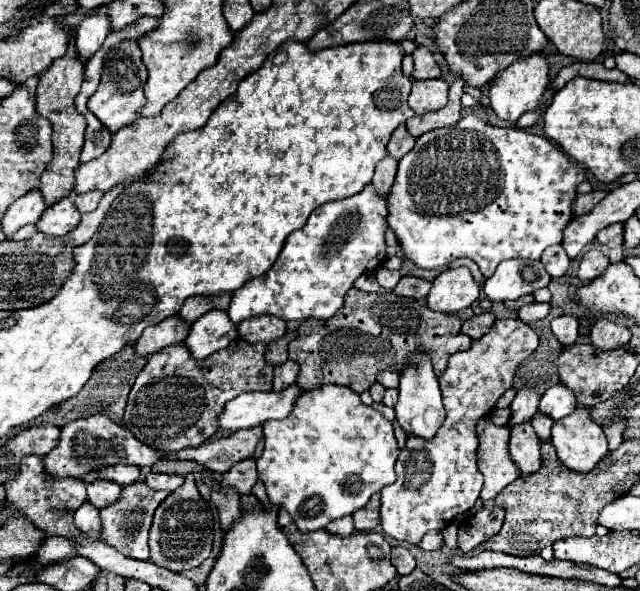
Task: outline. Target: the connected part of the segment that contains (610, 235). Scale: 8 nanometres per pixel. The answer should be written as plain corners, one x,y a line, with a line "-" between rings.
614,224
614,226
608,226
608,228
600,230
598,236
596,236
596,242
604,244
608,248
622,246
622,242
624,242
624,224

